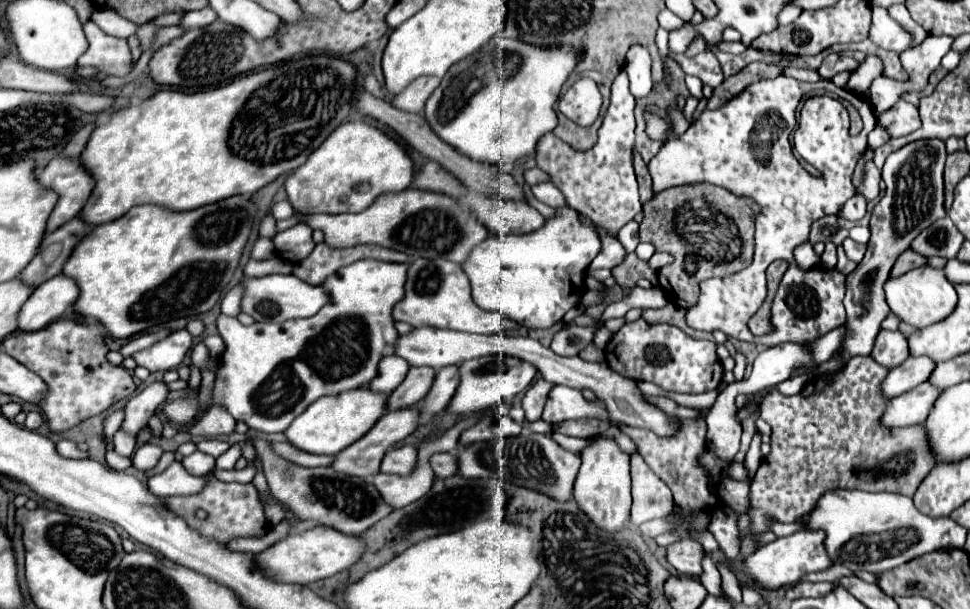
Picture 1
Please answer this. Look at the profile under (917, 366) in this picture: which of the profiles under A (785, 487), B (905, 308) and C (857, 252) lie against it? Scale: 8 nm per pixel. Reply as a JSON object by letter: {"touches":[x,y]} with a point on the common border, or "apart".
{"A":{"touches":[880,384]},"B":"apart","C":"apart"}

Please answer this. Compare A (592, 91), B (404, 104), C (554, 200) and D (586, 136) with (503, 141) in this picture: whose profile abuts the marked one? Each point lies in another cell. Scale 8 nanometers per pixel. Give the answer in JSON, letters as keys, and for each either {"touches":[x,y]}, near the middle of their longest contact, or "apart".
{"A":{"touches":[556,104]},"B":{"touches":[429,96]},"C":"apart","D":{"touches":[556,121]}}

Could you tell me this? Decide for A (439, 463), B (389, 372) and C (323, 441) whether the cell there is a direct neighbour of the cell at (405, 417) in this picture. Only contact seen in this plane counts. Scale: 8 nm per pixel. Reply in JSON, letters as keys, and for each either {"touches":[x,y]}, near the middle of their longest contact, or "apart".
{"A":"apart","B":"apart","C":{"touches":[360,436]}}

